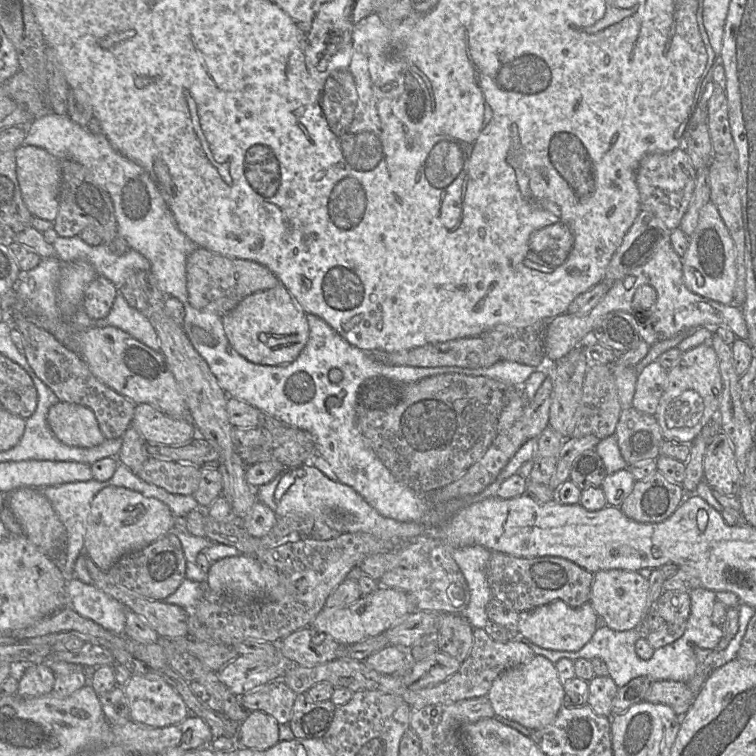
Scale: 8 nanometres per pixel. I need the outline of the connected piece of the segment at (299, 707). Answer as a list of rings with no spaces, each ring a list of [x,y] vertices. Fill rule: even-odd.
[[[307,692],[297,694],[289,722],[295,738],[323,738],[332,723],[336,707],[331,700],[311,702]]]

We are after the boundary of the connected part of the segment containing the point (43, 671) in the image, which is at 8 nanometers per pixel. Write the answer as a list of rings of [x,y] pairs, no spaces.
[[[47,663],[30,664],[18,681],[17,695],[40,697],[51,694],[55,675]]]

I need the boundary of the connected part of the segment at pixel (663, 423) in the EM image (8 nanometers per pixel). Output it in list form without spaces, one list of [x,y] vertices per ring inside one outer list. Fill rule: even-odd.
[[[701,344],[683,352],[678,364],[668,370],[665,389],[654,415],[664,439],[692,443],[703,428],[716,418],[722,390],[719,360],[711,344]]]

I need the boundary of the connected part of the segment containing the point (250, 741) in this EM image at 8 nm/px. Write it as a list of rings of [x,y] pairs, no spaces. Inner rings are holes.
[[[263,711],[249,712],[236,736],[238,746],[253,750],[267,750],[279,741],[279,723]]]

